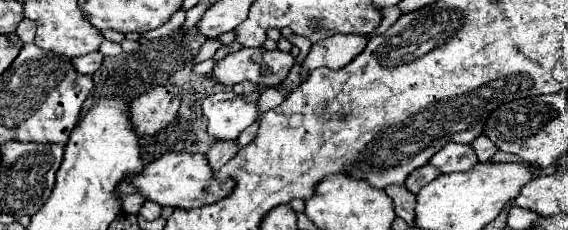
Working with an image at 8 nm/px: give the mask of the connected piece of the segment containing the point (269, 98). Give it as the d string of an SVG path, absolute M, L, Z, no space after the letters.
M272 87L262 89L260 99L258 99L258 115L262 115L264 111L268 111L268 109L280 105L282 101L284 101L284 97L280 95L280 91L276 91L276 89L272 89Z

